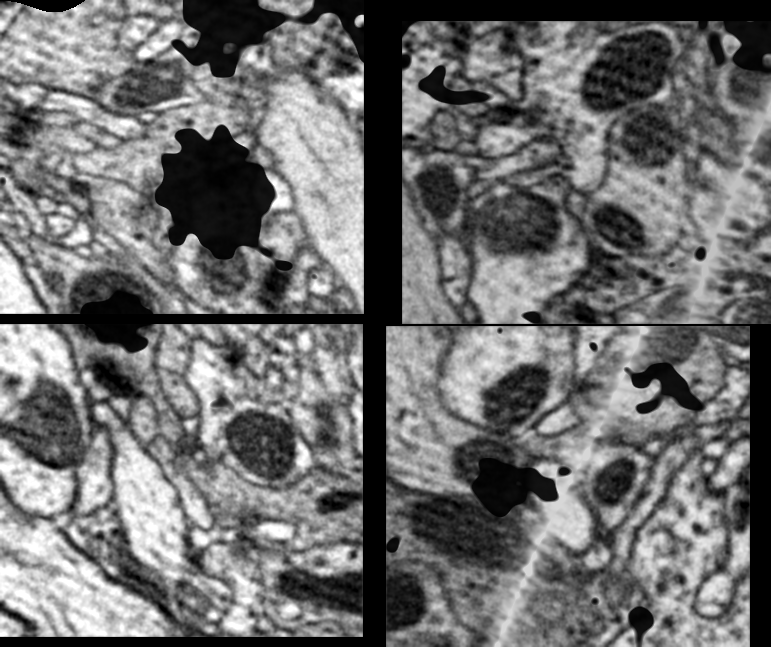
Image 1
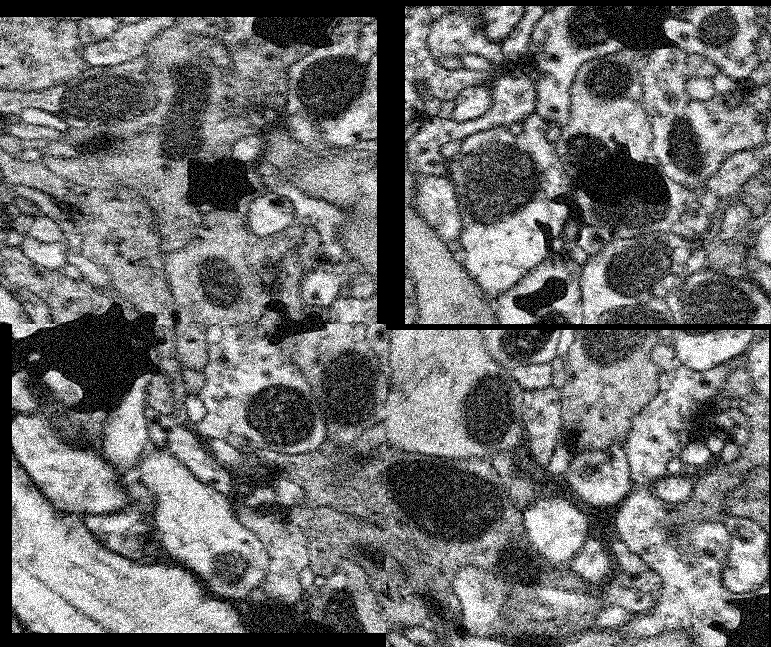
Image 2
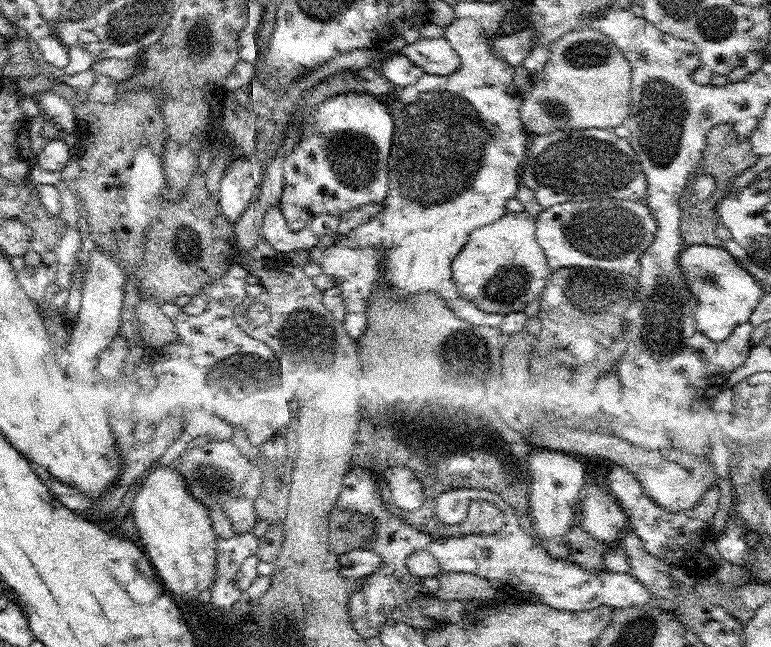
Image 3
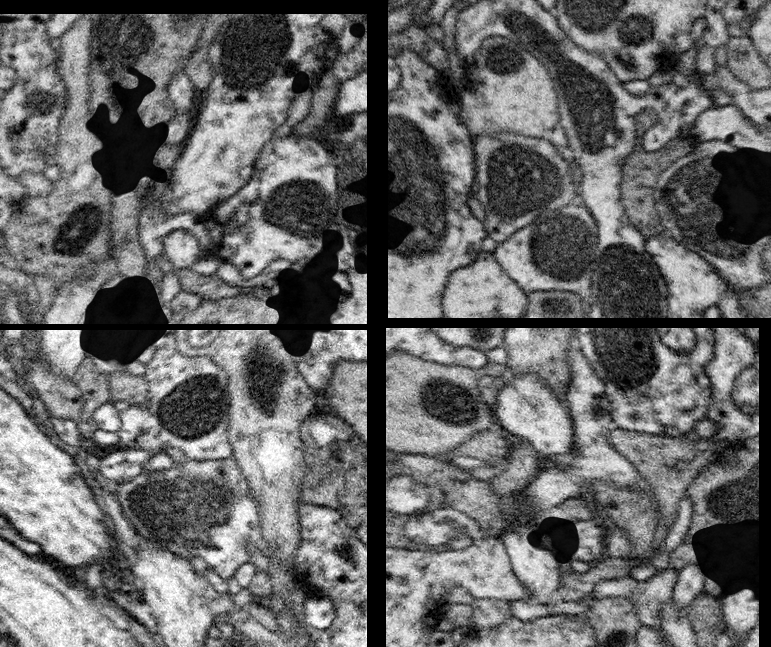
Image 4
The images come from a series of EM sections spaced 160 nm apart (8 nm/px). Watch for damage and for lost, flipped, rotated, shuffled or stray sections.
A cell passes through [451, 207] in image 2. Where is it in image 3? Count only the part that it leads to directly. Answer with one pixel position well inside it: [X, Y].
[343, 156]

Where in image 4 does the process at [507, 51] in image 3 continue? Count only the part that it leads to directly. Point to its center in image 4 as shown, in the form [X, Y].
[654, 390]

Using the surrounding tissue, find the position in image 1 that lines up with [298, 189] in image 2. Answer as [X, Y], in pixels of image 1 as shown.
[295, 176]

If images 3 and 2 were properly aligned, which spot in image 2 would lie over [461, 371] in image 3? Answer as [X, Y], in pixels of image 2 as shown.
[491, 427]

